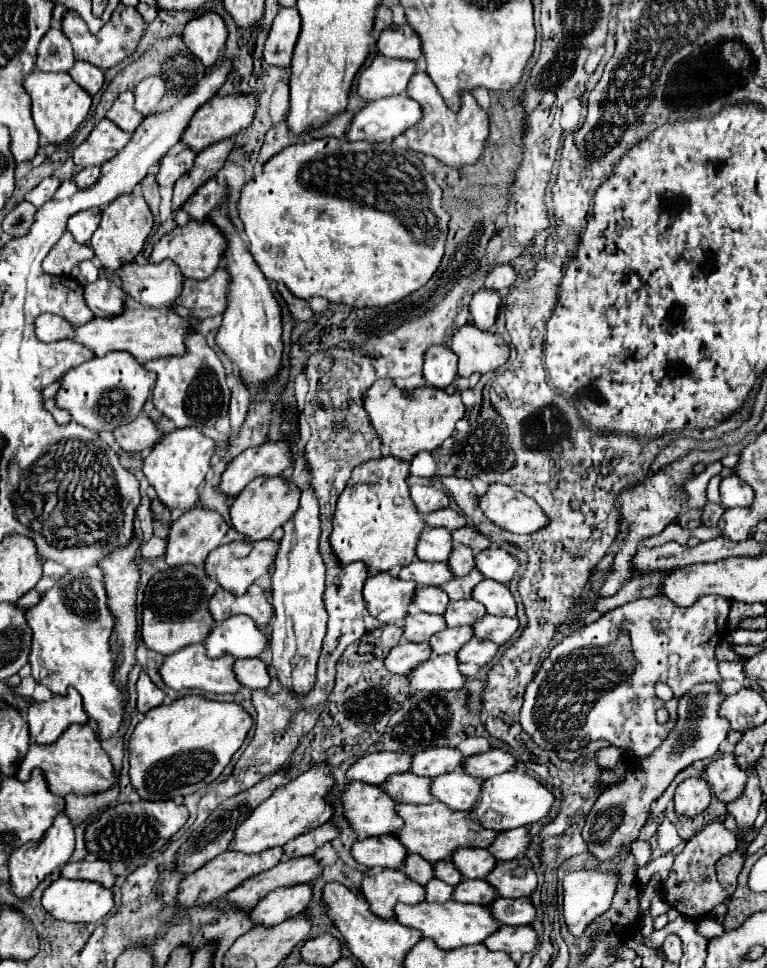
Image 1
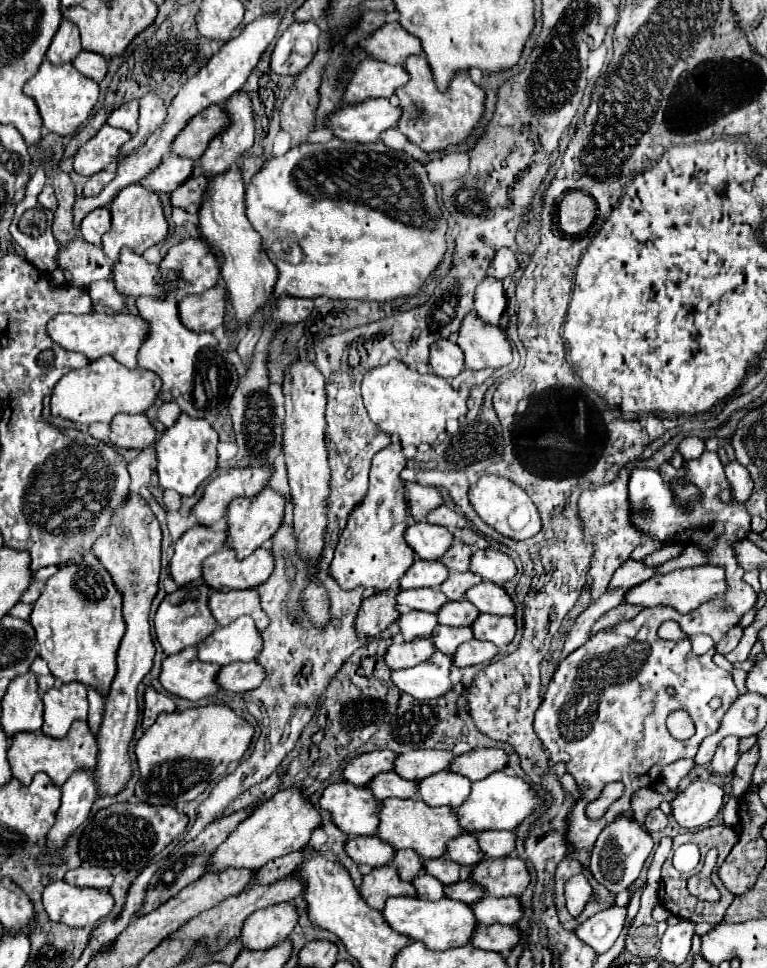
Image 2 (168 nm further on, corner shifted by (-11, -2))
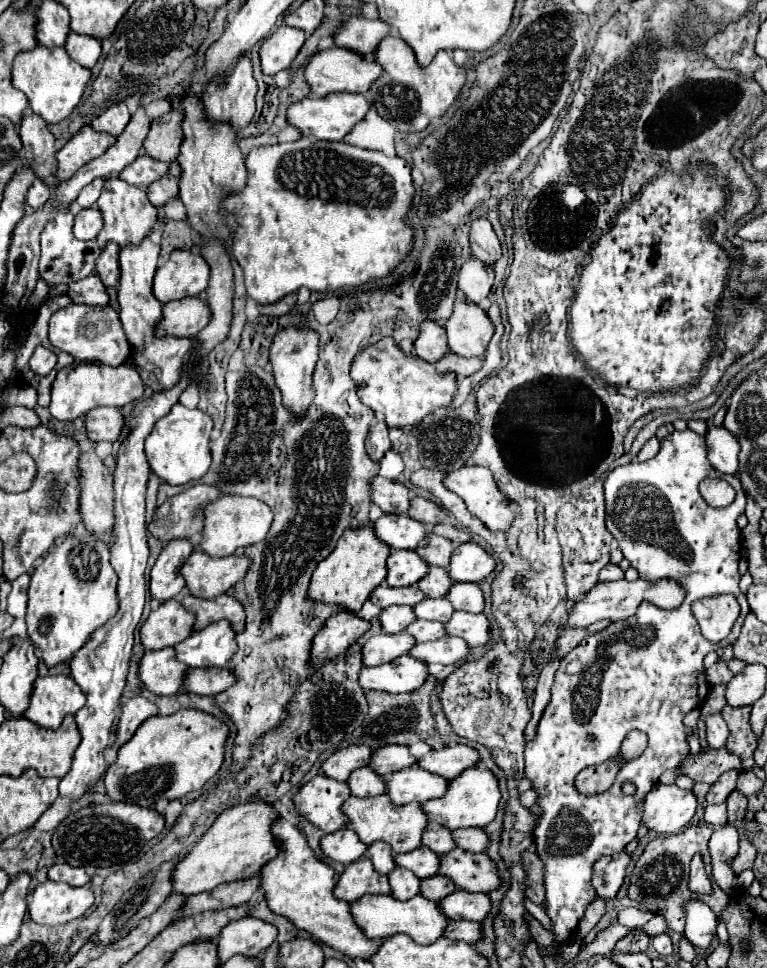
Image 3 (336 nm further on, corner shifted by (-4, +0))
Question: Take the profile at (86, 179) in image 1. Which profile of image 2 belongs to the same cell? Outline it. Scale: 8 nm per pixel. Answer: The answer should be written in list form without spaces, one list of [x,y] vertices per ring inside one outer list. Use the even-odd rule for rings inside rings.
[[[109,166],[109,170],[103,170],[103,172],[99,172],[99,174],[93,174],[93,176],[85,182],[83,194],[85,194],[85,196],[95,196],[95,194],[99,194],[99,192],[103,190],[103,186],[113,180],[113,176],[115,176],[115,166]]]

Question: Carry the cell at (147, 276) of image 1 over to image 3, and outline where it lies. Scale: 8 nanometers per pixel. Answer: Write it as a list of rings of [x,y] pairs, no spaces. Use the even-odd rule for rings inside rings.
[[[108,242],[106,248],[102,250],[102,254],[96,260],[96,272],[98,272],[98,276],[100,276],[100,280],[106,288],[118,284],[118,274],[120,274],[120,270],[118,270],[118,250],[120,250],[118,244]]]

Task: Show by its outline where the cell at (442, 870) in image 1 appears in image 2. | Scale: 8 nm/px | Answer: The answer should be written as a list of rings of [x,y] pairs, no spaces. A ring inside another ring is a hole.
[[[447,854],[443,858],[437,858],[437,860],[431,860],[431,862],[425,862],[425,872],[435,876],[439,882],[443,882],[445,886],[449,884],[455,884],[459,882],[459,864],[453,862]]]

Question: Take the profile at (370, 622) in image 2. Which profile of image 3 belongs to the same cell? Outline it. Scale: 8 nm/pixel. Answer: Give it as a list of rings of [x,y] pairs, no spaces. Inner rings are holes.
[[[350,612],[332,614],[312,640],[312,648],[310,648],[312,668],[318,670],[326,660],[334,660],[352,642],[358,642],[358,638],[362,638],[362,634],[368,628],[370,628],[370,622],[358,618],[356,614],[350,614]]]

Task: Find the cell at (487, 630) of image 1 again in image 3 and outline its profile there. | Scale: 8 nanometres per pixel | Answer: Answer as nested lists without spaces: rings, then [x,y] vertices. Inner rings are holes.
[[[454,612],[452,618],[444,624],[448,636],[458,636],[466,640],[470,648],[480,648],[488,642],[488,620],[484,614],[468,614],[468,612]]]

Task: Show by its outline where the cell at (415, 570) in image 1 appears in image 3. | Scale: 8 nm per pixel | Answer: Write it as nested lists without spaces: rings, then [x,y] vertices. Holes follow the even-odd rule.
[[[392,550],[388,556],[388,576],[390,586],[414,586],[428,572],[428,564],[414,550]]]

